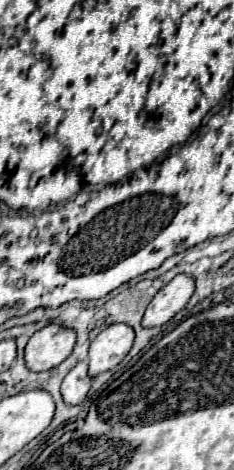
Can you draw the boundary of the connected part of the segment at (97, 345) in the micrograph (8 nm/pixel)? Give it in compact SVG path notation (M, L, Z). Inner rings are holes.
M120 323L106 327L90 345L88 375L96 377L116 367L128 355L132 343L134 343L132 327L120 325Z

